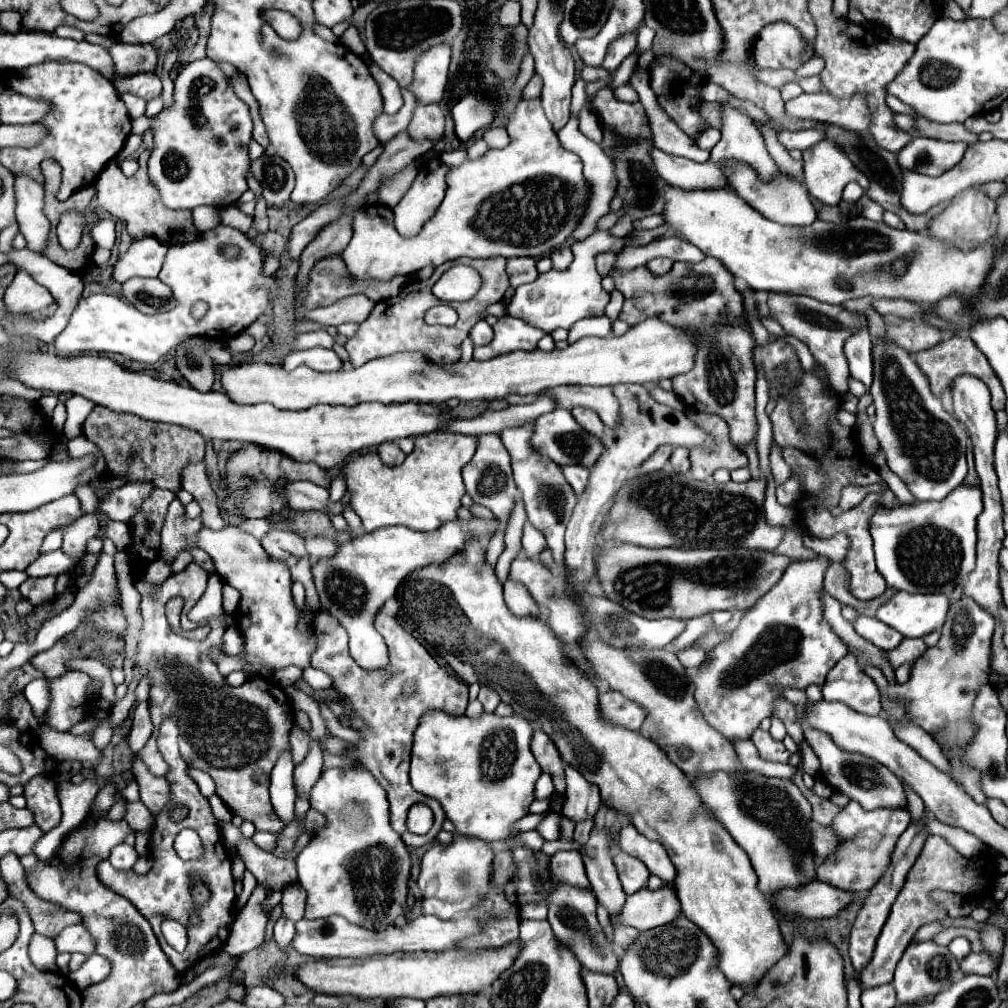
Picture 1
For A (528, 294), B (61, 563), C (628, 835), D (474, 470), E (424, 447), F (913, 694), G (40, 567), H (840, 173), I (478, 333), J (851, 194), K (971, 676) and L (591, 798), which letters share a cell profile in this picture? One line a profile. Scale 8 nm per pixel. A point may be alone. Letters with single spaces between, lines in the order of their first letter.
A
B G
C
D
E
F K
H
I
J
L

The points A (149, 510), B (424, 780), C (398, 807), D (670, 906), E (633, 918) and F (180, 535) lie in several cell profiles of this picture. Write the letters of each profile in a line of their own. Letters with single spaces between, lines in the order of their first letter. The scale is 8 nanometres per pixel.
A
B
C
D E
F

